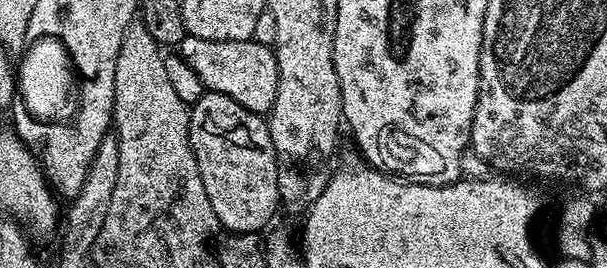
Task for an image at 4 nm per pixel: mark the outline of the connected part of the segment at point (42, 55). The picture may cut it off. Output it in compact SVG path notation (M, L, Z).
M34 37L19 58L18 98L20 94L25 108L32 113L29 115L42 122L68 122L75 118L82 100L83 80L70 50L54 37Z

